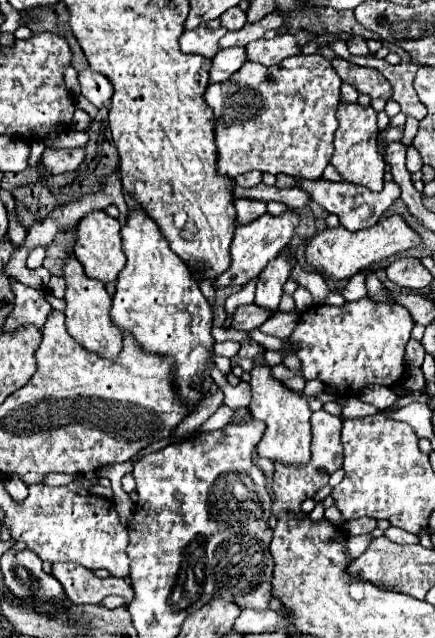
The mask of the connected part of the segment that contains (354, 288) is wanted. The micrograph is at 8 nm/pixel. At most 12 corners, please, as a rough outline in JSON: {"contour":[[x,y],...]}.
{"contour":[[363,270],[349,280],[343,296],[347,302],[365,298],[365,278],[369,272]]}

